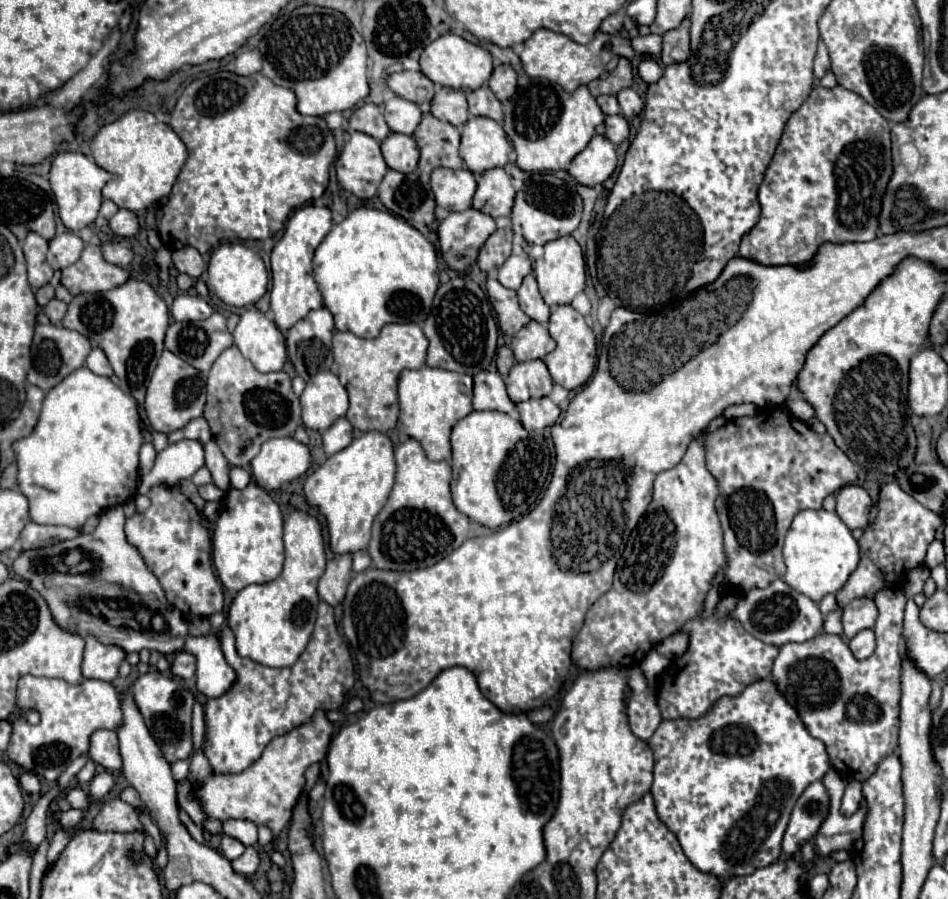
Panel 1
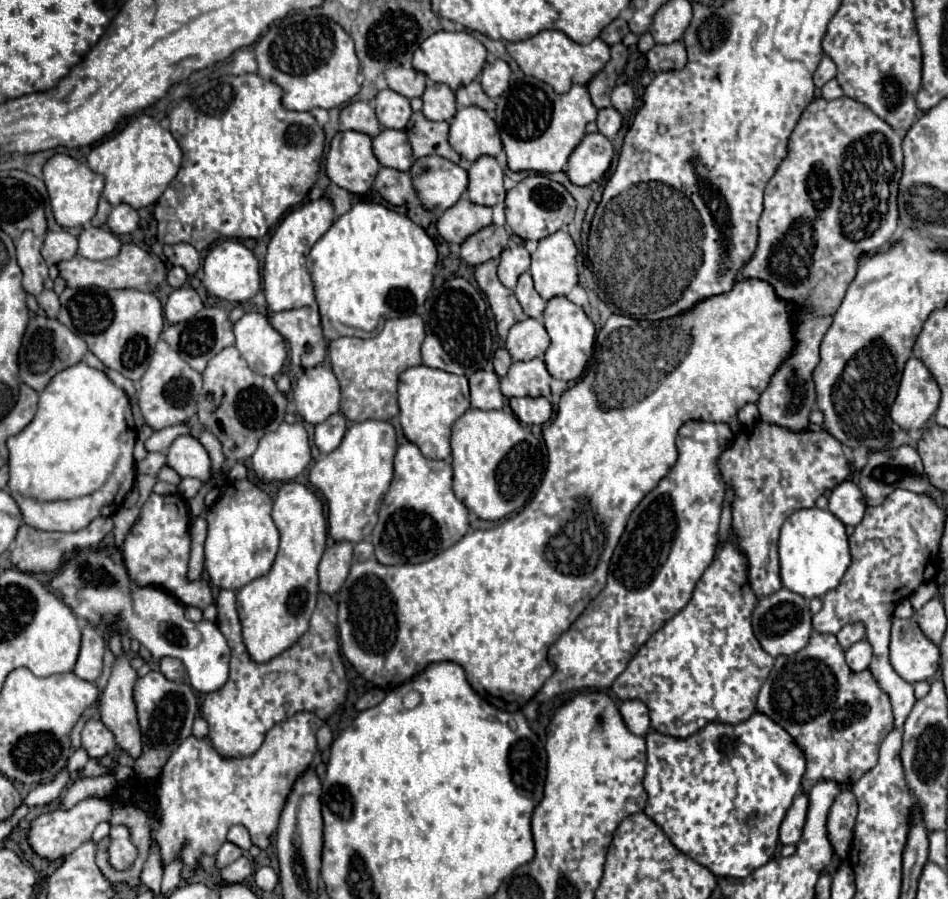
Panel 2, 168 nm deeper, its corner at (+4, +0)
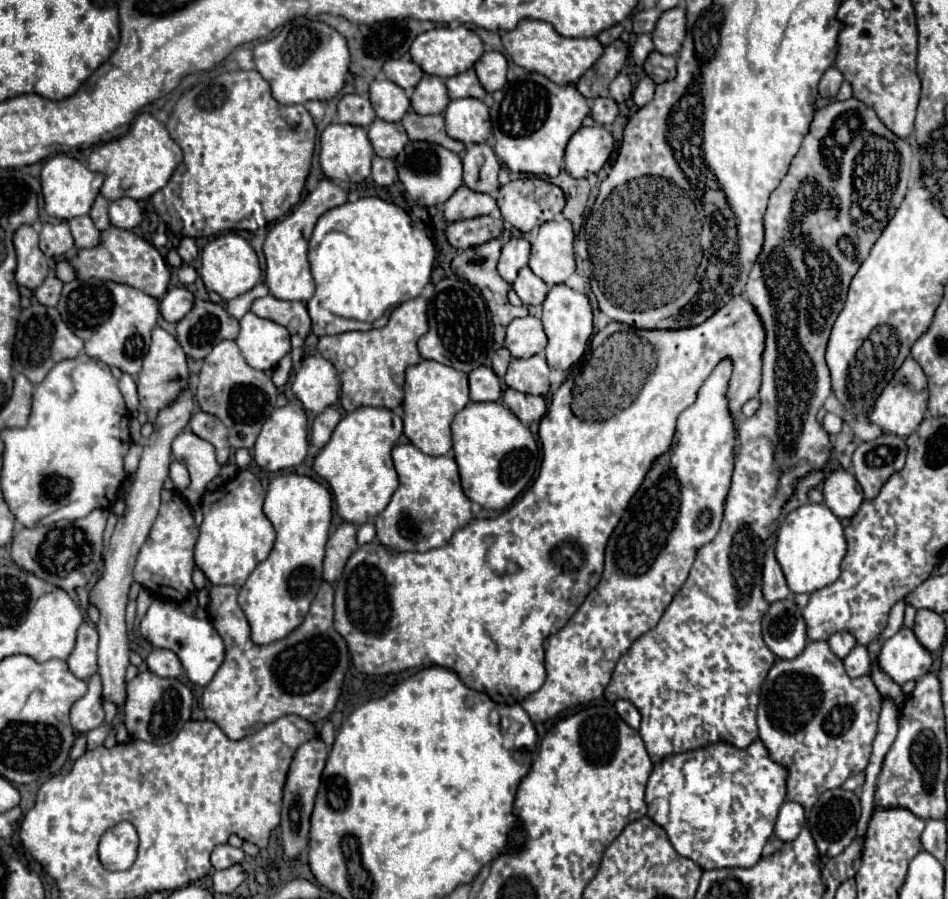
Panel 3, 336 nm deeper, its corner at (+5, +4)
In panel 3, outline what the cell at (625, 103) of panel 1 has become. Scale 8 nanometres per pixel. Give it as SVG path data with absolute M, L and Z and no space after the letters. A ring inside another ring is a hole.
M625 72L617 74L617 78L609 84L609 92L611 92L615 102L627 102L631 98L631 94L633 94L633 86L631 86L629 76Z

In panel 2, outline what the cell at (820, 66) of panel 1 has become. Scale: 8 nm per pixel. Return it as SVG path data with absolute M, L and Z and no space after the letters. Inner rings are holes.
M824 56L824 58L820 60L816 72L814 72L814 84L816 84L818 88L822 88L822 86L824 86L830 78L834 78L834 76L836 76L836 64L834 64L828 56Z

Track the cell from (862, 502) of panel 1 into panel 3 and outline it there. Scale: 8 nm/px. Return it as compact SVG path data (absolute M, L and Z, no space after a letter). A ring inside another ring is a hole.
M835 470L825 478L823 498L831 512L839 518L851 518L863 502L861 488L857 486L853 474L847 470Z

